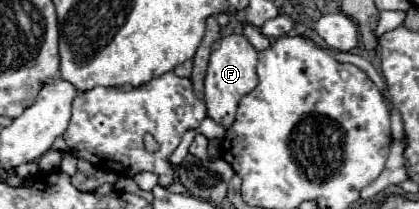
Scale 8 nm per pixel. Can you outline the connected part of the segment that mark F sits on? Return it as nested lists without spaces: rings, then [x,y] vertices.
[[[243,35],[223,37],[215,47],[215,51],[211,53],[205,75],[205,103],[207,103],[207,115],[223,129],[229,129],[233,125],[241,97],[255,89],[257,85],[255,65],[257,65],[257,51]]]

